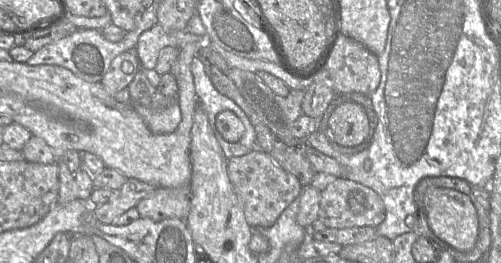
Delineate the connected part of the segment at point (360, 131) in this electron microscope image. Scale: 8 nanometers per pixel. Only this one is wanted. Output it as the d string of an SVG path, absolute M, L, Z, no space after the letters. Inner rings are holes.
M353 101L336 106L328 118L327 125L334 140L344 147L357 146L369 134L369 119L364 107Z

